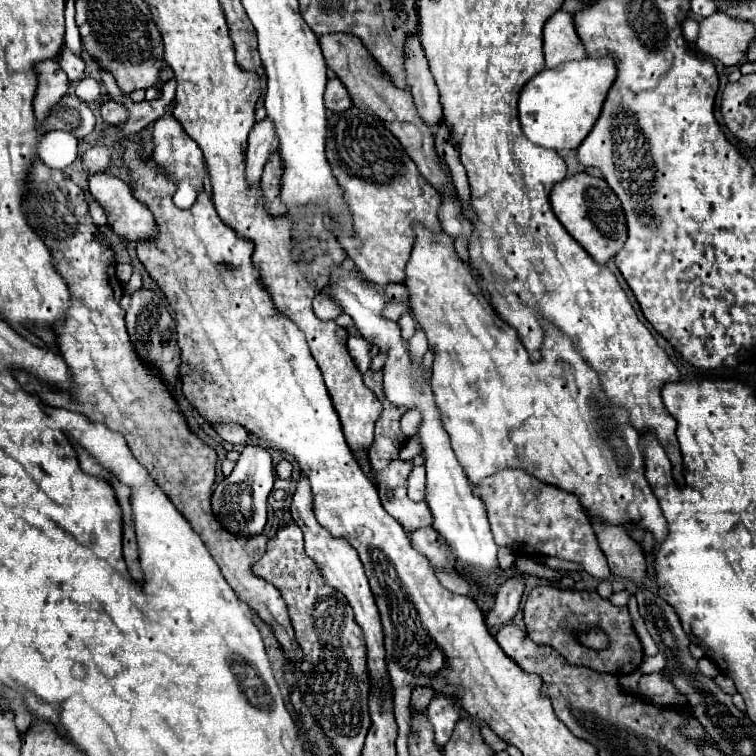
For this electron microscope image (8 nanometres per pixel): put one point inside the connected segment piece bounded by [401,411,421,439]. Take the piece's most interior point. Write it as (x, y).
(409, 426)

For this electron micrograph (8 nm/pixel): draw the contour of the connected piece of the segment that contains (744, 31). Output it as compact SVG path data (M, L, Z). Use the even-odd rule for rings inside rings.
M713 13L699 21L699 37L695 41L695 47L701 53L719 59L723 65L729 67L737 65L743 59L751 39L751 23L729 19L721 13Z

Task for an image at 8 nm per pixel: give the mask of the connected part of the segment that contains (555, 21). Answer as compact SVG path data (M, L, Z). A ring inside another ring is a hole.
M557 11L543 29L543 49L547 67L557 67L565 61L583 59L585 49L575 33L573 17L565 11Z

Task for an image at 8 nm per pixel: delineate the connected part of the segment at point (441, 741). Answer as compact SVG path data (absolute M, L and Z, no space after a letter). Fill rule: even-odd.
M437 695L429 707L425 709L425 717L427 721L433 725L433 731L435 731L435 743L439 747L443 747L449 737L451 737L451 731L459 719L459 709L453 707L453 703L443 697L443 695Z

